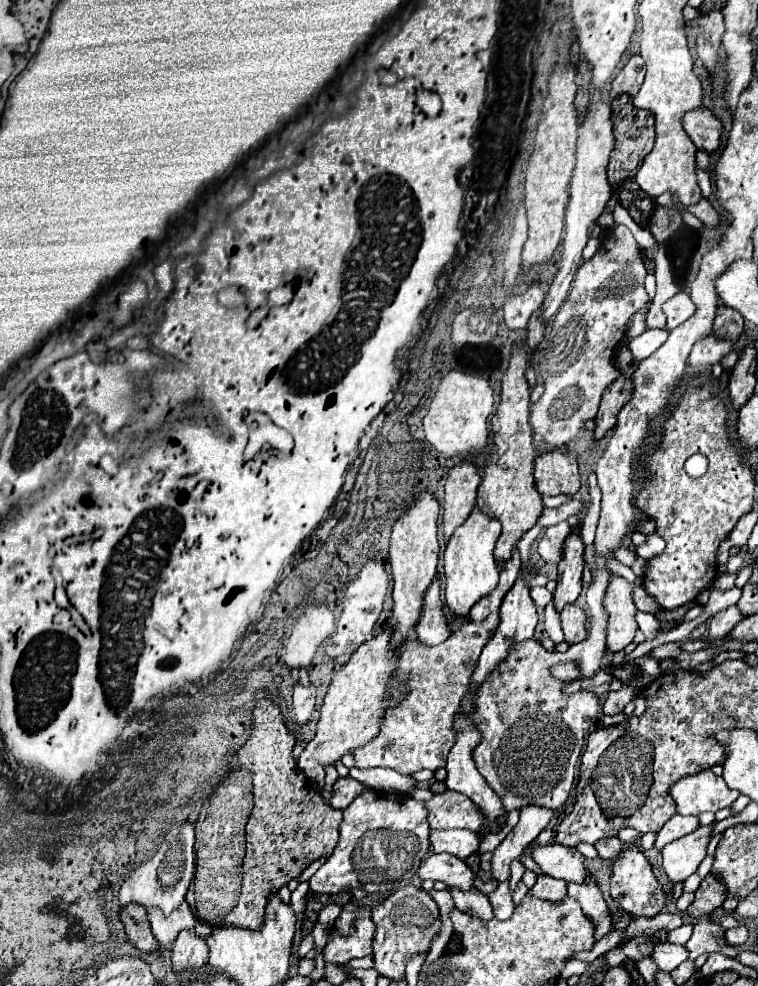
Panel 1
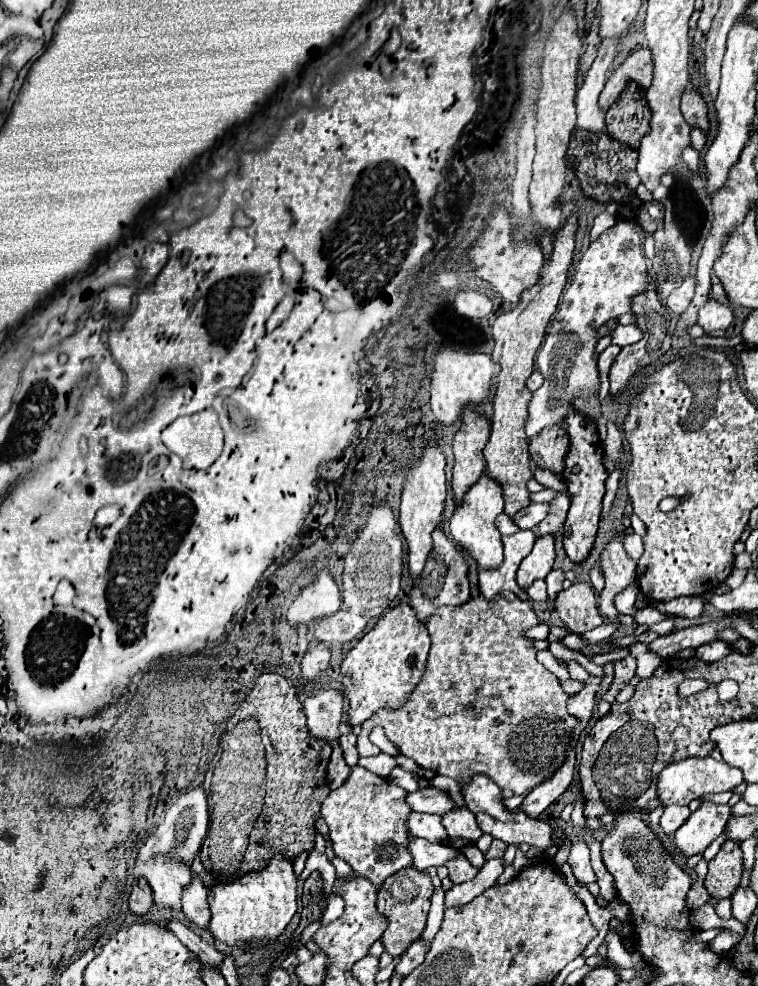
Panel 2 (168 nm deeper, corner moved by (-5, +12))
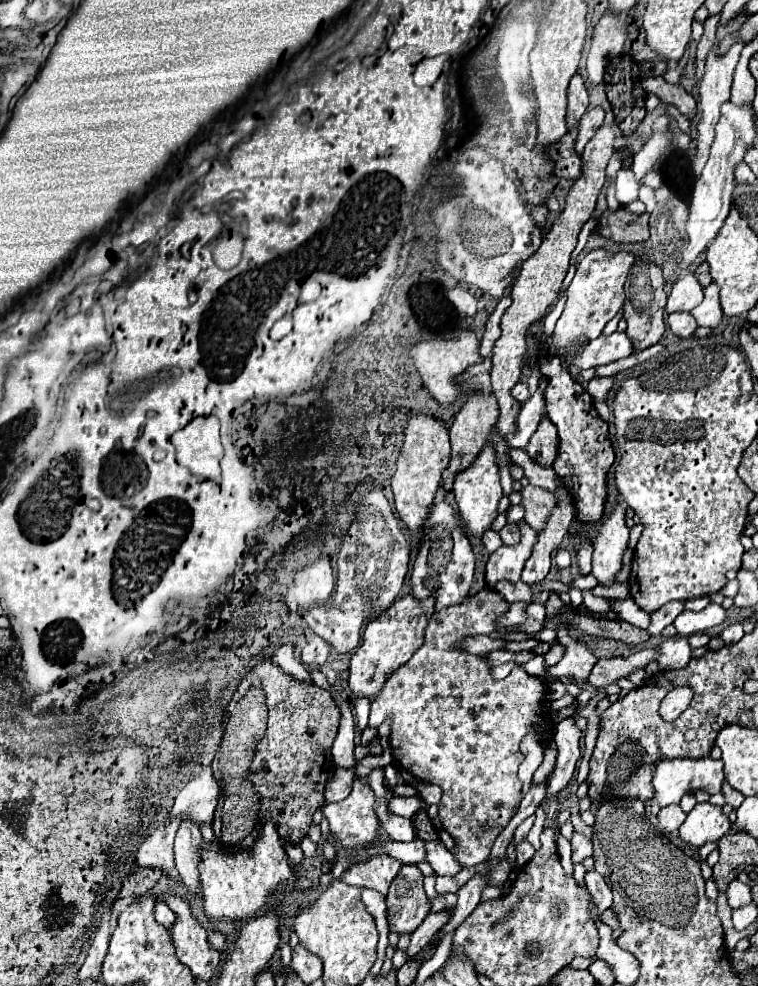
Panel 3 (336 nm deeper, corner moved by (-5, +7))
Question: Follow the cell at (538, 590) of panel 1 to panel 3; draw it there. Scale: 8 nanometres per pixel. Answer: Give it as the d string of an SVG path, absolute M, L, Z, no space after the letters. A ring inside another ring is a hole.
M500 581L498 585L494 585L494 591L500 593L508 603L516 603L516 601L528 601L530 603L534 599L530 585L526 585L524 581L518 581L518 583Z

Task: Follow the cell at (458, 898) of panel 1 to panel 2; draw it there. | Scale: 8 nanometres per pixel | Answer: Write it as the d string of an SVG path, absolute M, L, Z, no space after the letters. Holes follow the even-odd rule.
M458 856L456 860L450 860L446 864L446 868L450 870L450 880L454 884L462 884L462 882L468 882L472 880L476 874L478 874L478 868L474 868L464 856Z

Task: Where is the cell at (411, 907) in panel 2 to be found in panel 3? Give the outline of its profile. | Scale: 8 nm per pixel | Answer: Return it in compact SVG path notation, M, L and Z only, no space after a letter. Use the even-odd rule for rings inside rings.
M404 865L390 885L386 905L390 929L412 933L428 915L430 903L424 891L424 875L416 865Z

